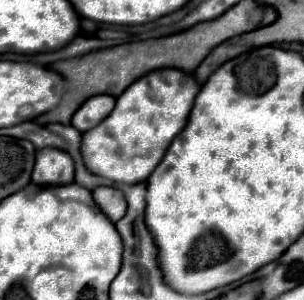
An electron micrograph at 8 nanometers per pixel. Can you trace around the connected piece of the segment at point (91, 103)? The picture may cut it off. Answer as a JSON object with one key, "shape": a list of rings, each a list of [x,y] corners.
{"shape":[[[94,95],[90,97],[72,117],[72,125],[78,131],[90,131],[94,129],[106,115],[110,115],[110,111],[114,109],[116,99],[112,95]]]}

